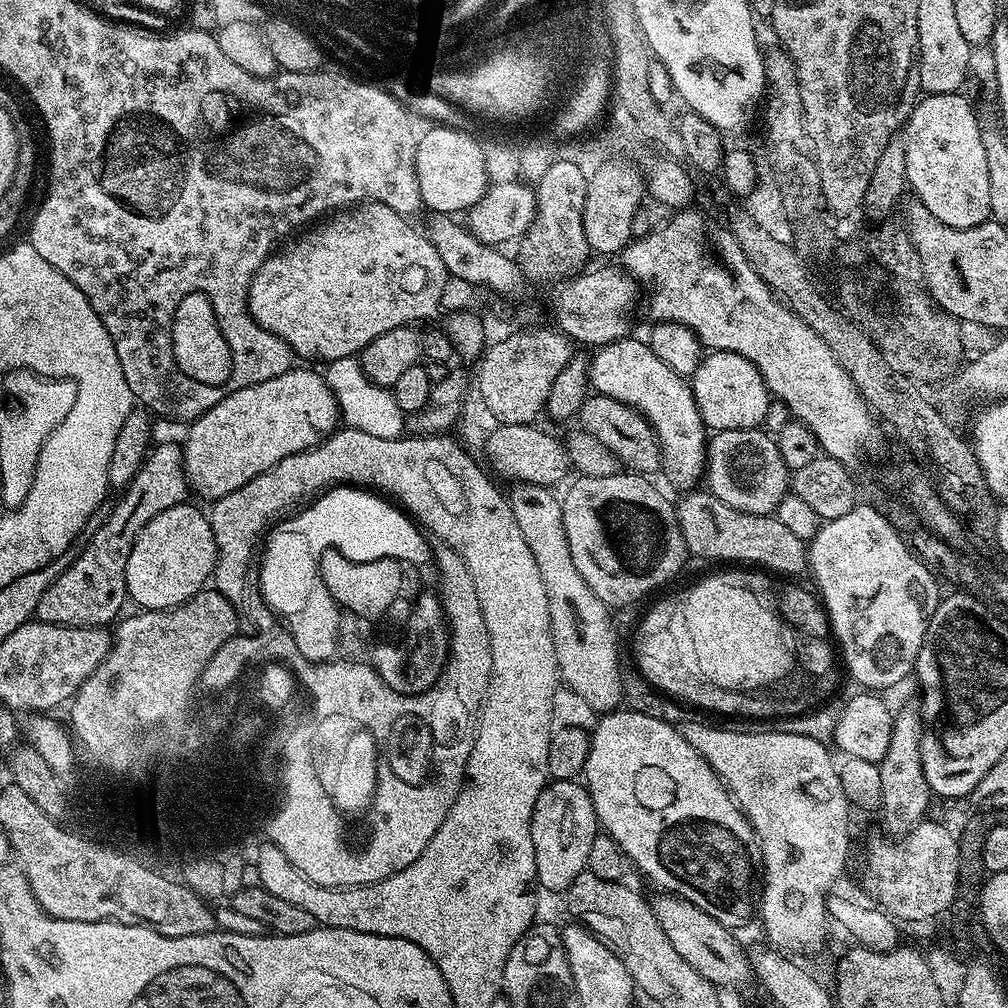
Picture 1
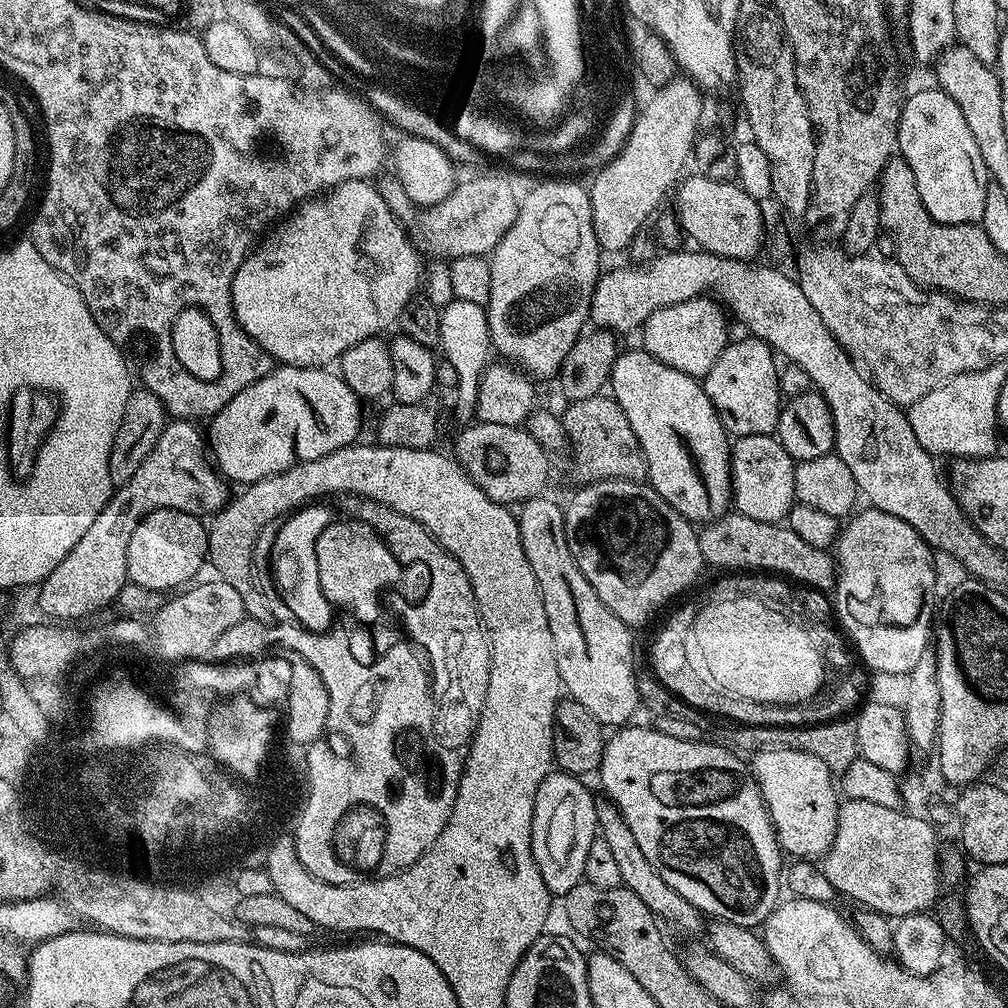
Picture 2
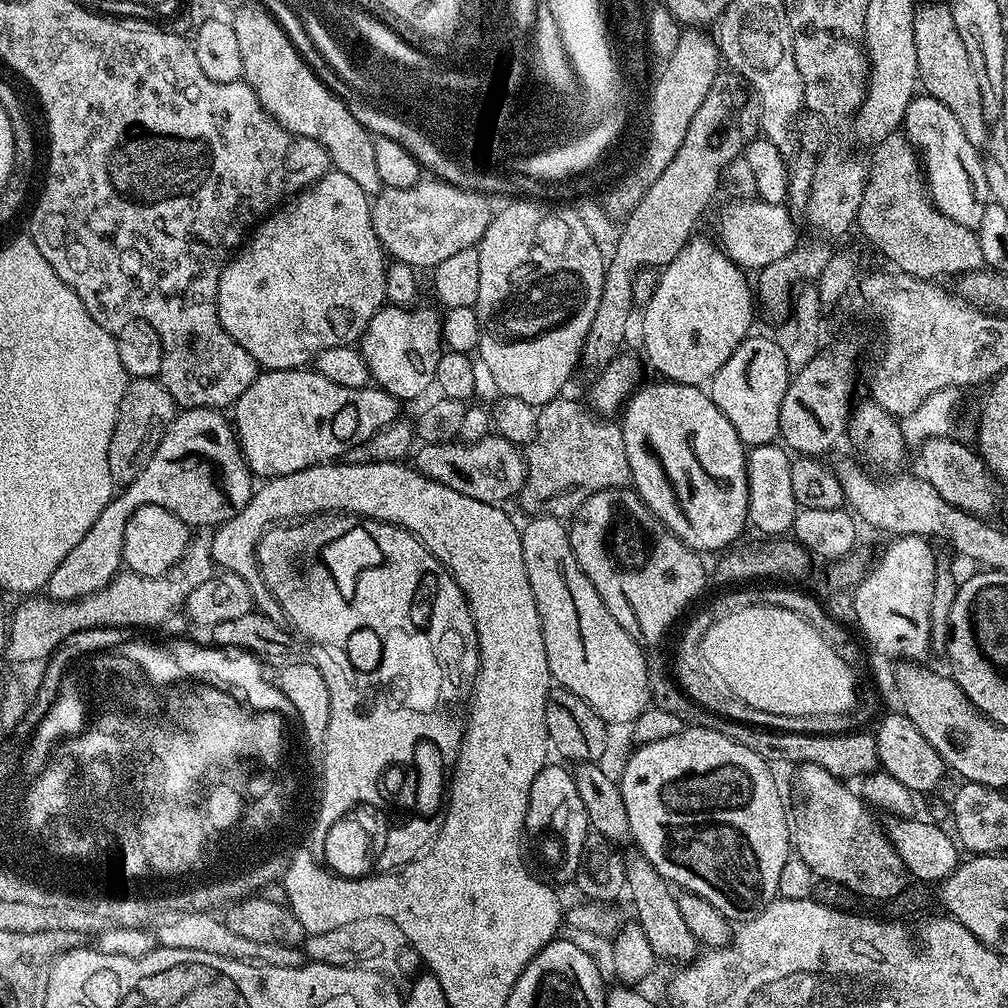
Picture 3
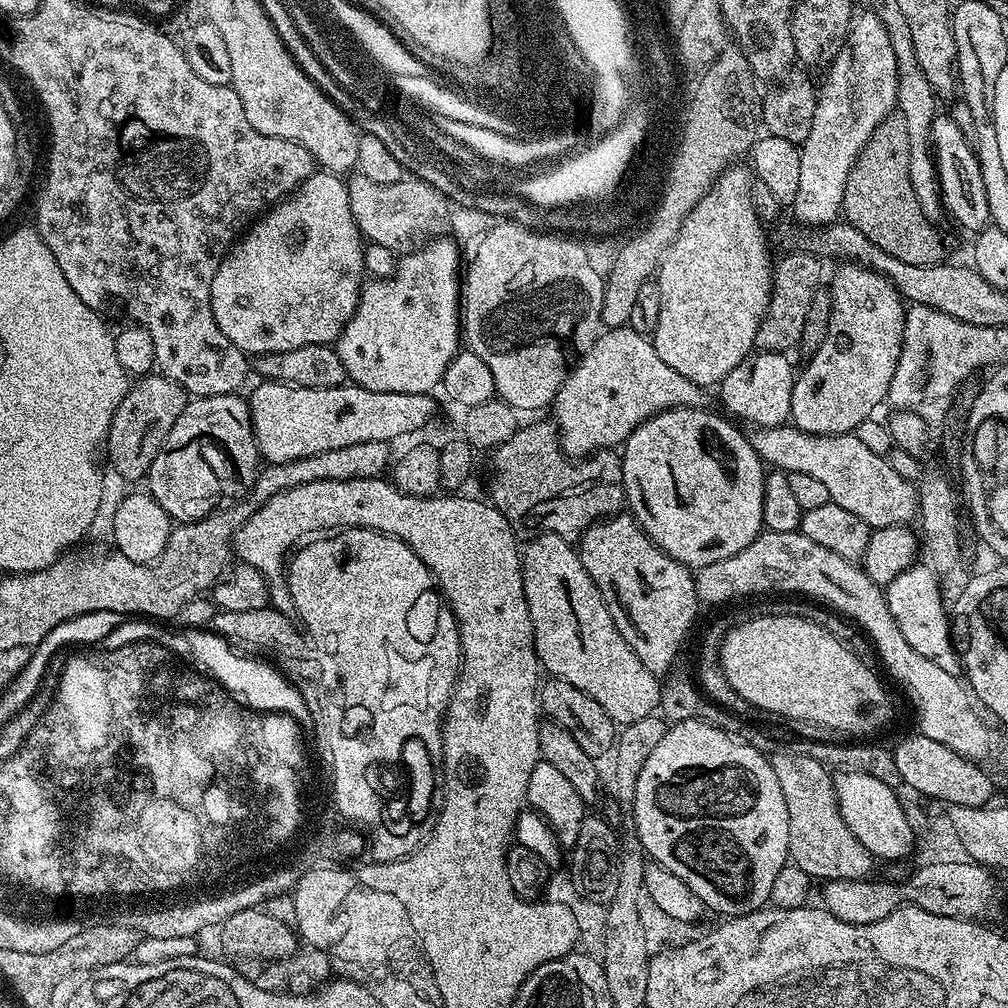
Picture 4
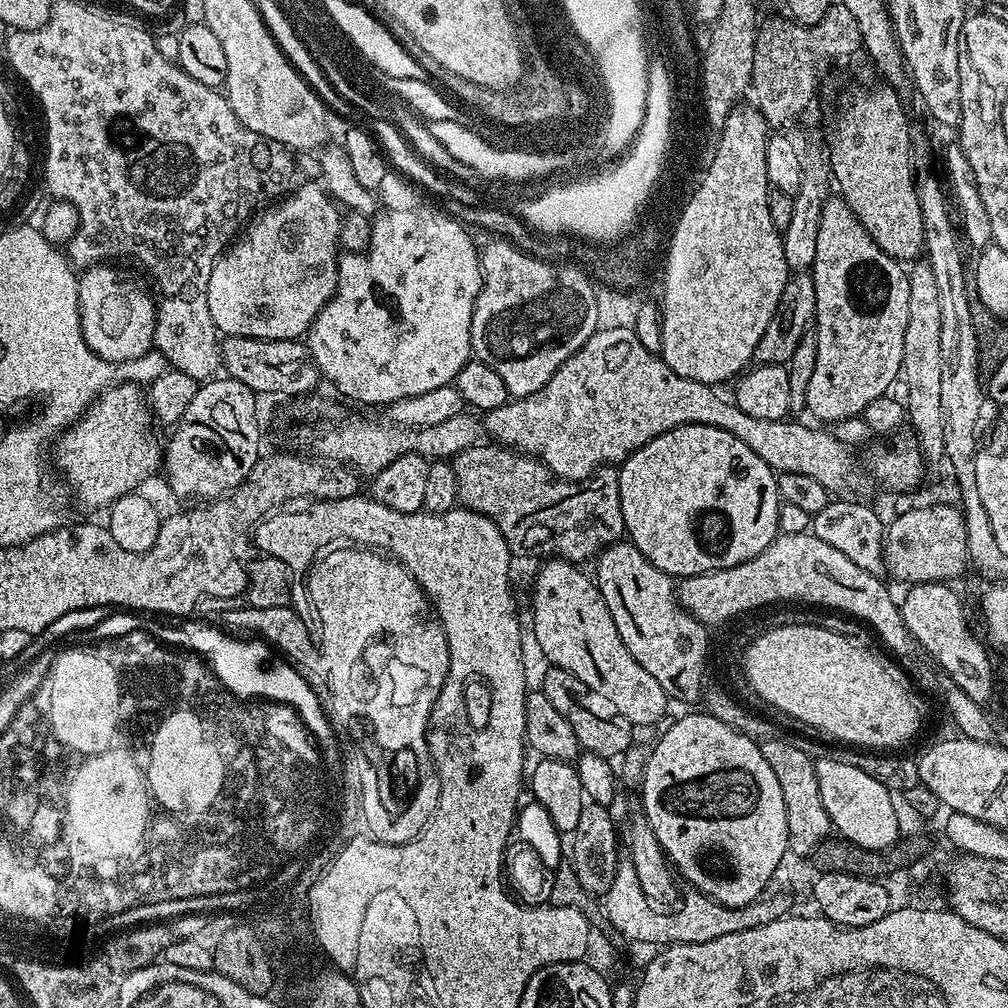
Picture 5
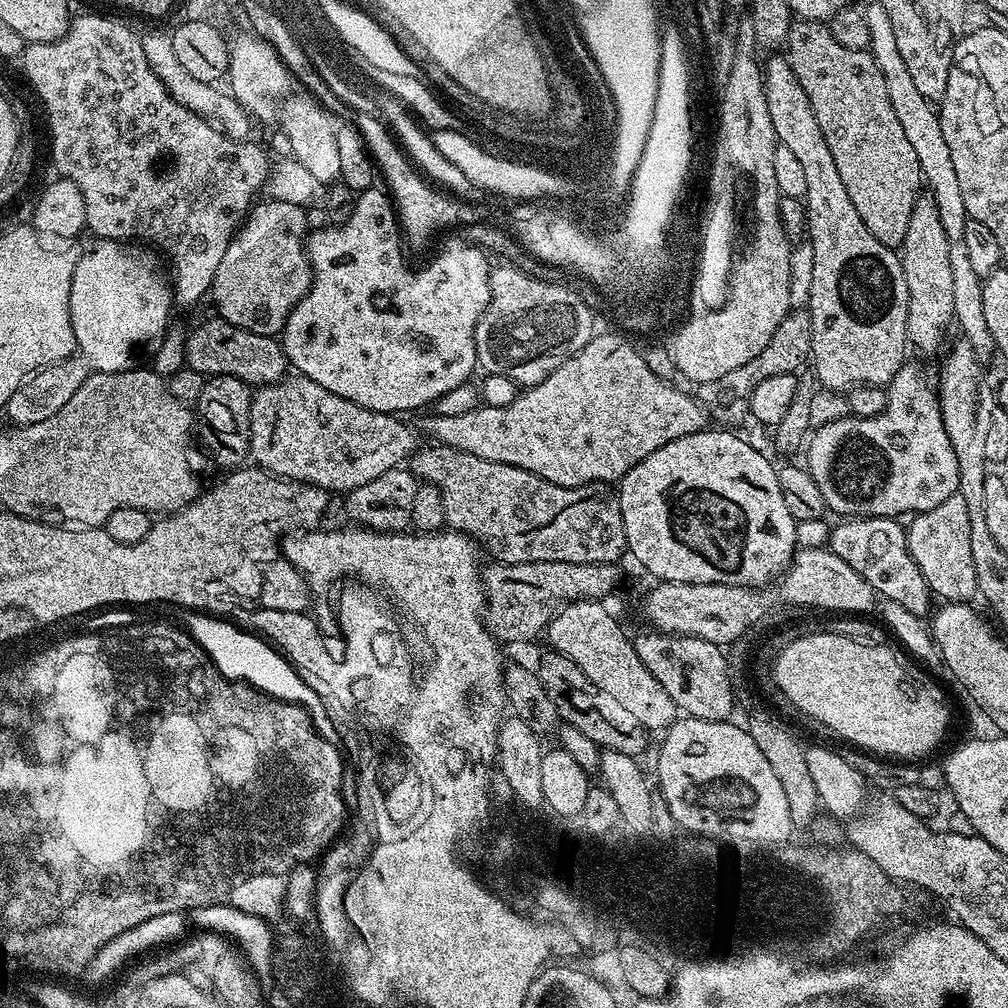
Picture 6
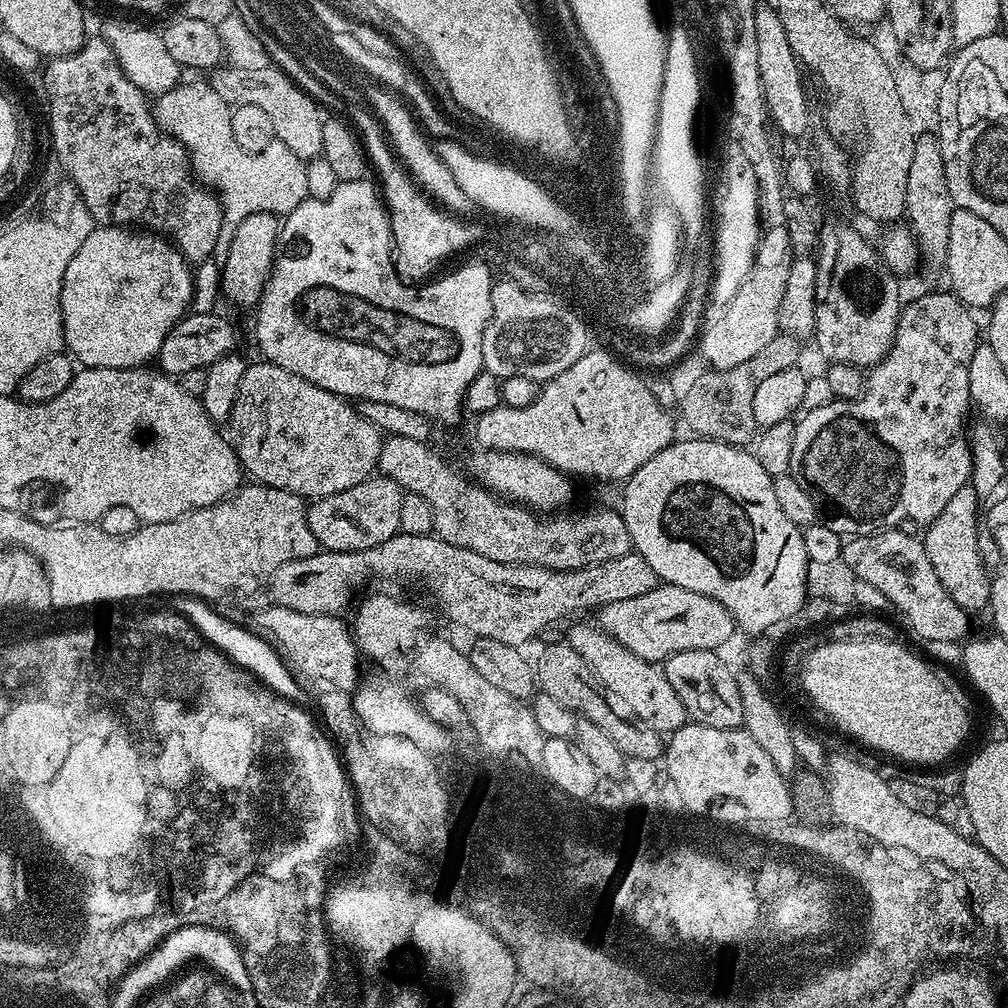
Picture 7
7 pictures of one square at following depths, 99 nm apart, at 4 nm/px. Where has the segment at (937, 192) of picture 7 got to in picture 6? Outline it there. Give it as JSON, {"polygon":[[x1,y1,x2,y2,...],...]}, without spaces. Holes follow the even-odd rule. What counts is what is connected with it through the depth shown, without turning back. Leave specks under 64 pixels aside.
{"polygon":[[930,194,917,196,898,255,902,274,906,274,908,344,924,354,932,354,939,348,948,323,951,325,954,320,954,270,950,270,950,242,946,238,946,229]]}

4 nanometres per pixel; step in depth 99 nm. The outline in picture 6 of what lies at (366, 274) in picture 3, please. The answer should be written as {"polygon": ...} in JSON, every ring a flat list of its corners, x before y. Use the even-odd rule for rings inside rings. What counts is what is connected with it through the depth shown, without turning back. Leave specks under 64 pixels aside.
{"polygon":[[264,198,253,203,244,217,218,270,210,289,219,319,254,334,276,336,283,333,286,318,312,285,312,264,308,260,306,237,308,216,294,202]]}

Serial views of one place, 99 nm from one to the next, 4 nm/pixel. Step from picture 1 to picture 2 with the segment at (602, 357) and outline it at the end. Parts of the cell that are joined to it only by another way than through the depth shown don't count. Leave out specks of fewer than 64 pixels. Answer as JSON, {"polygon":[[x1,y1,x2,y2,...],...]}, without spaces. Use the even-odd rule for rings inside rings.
{"polygon":[[637,350,637,352,621,351,617,355,614,366,612,367,612,379,610,381,610,395,613,400,618,402,618,406,622,406,622,414,626,414,626,422,630,426,630,430,634,430,634,438,640,444,640,452,644,456,644,461,648,467,647,483,657,494,662,497,668,505,672,507,678,514,682,514,688,520,695,522,697,525,704,526,711,521,715,521,724,516,729,511,730,501,732,498,732,463,730,457,730,436,725,432,724,424,720,420,720,416,714,410,714,406,710,402,710,398,706,394,706,390,701,381,694,376,687,376,678,370,674,370,670,366,666,366,662,362,658,362,650,353]]}

